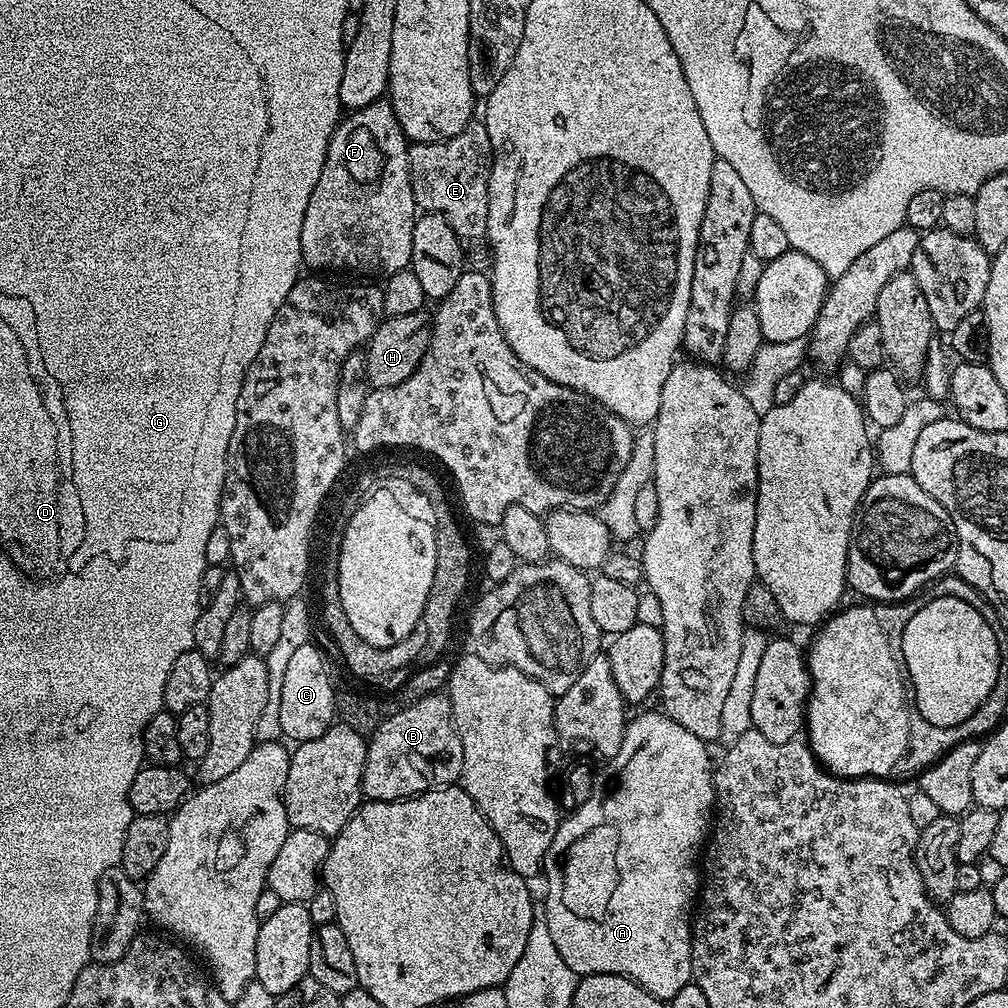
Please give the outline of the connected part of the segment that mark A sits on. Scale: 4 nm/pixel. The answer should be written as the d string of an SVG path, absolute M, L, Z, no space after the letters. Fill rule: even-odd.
M641 711L640 716L636 716L627 721L624 726L624 737L622 738L622 746L618 750L618 754L614 754L614 758L610 758L603 765L604 769L594 776L595 787L599 790L593 791L592 795L579 805L572 813L565 815L561 819L558 830L554 834L554 842L550 842L550 850L544 859L543 875L548 875L548 897L542 900L544 909L546 910L546 922L550 926L550 935L554 937L554 946L558 946L558 956L562 958L562 962L566 966L570 966L570 970L574 970L577 977L596 976L598 974L614 974L615 976L625 976L628 980L635 980L638 986L642 986L651 996L657 996L665 1002L672 1000L674 994L678 994L678 990L682 990L682 986L692 983L692 918L694 915L694 905L698 900L698 893L702 887L702 853L706 848L706 841L710 836L710 821L714 816L714 805L716 803L716 785L714 783L714 760L708 757L709 745L703 740L699 740L694 734L690 734L690 730L685 730L682 726L678 726L678 722L674 722L670 717L665 716L663 711Z

